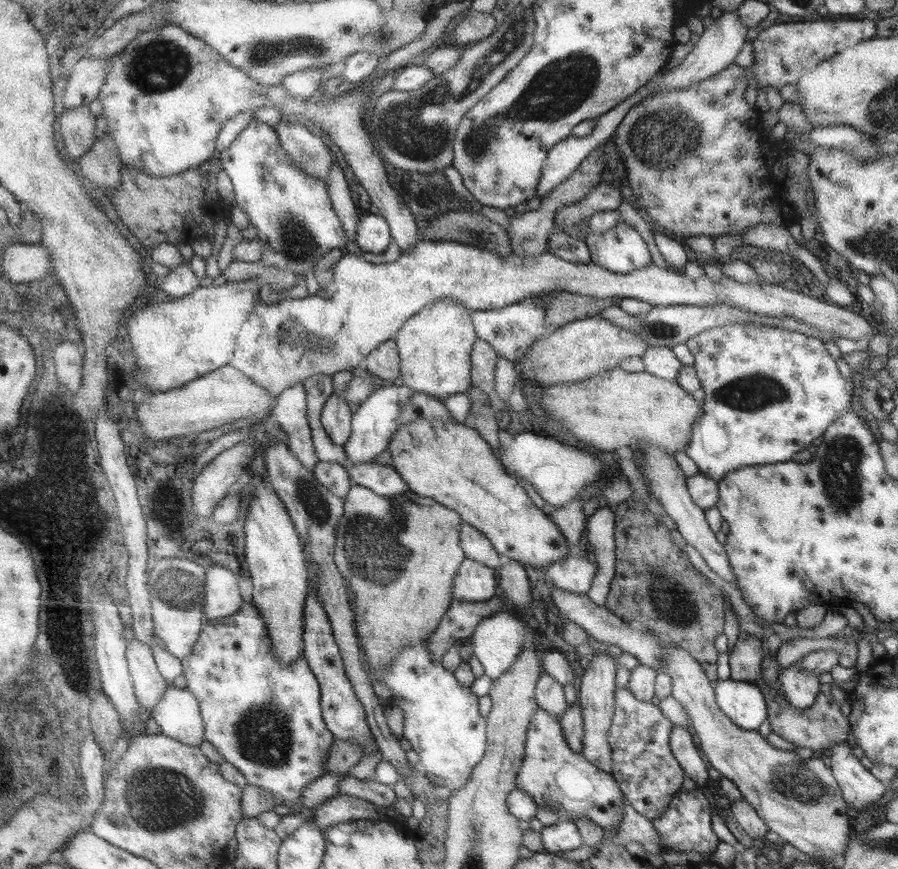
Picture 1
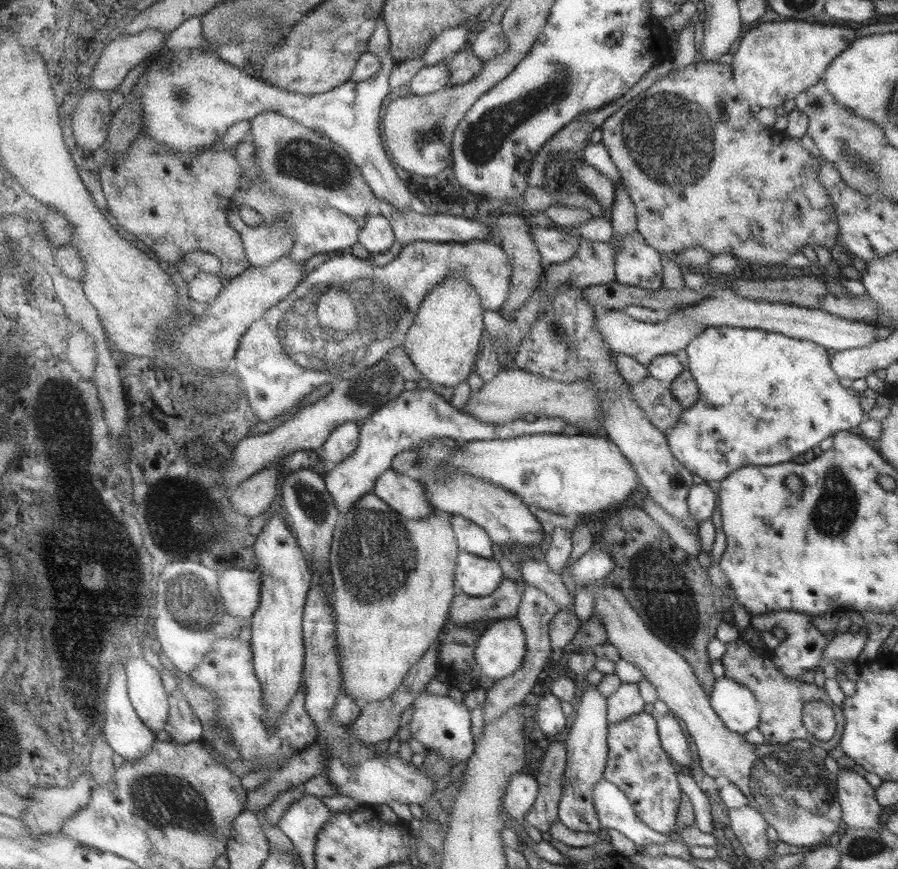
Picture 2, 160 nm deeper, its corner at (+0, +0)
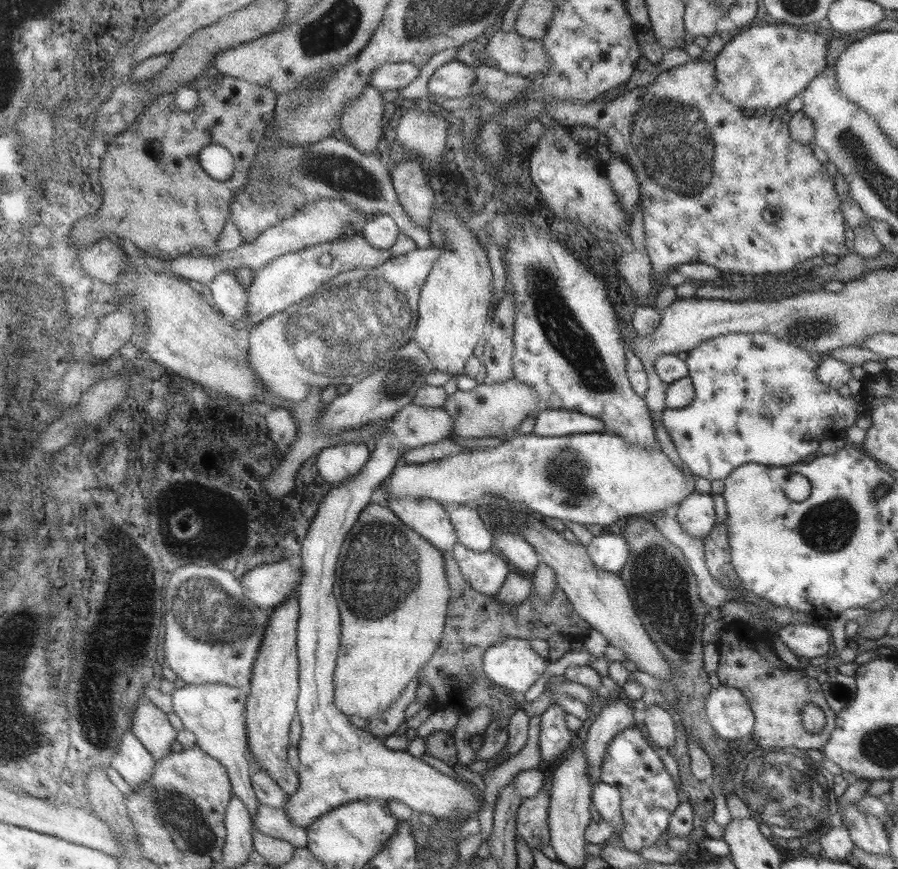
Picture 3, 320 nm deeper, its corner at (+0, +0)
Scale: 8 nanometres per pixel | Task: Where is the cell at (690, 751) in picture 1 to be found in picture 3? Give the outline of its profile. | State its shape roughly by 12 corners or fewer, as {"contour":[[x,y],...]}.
{"contour":[[645,706],[643,722],[649,738],[671,746],[675,722],[663,707]]}

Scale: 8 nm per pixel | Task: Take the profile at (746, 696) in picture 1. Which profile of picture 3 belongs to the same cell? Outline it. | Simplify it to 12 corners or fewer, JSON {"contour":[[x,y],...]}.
{"contour":[[740,690],[705,698],[707,722],[728,741],[750,736],[754,714]]}

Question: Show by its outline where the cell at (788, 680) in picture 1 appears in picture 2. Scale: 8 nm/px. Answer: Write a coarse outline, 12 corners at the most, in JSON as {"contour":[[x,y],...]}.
{"contour":[[805,613],[750,616],[757,630],[783,628],[772,661],[800,680],[817,666],[828,640]]}

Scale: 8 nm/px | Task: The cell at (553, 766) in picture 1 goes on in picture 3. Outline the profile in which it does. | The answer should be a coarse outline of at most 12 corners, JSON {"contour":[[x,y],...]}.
{"contour":[[599,781],[590,802],[597,814],[621,834],[620,792]]}

